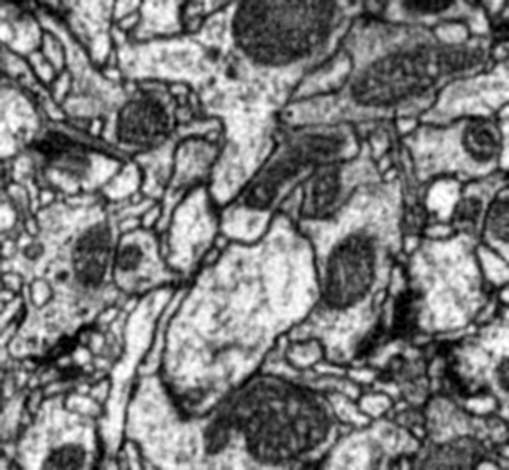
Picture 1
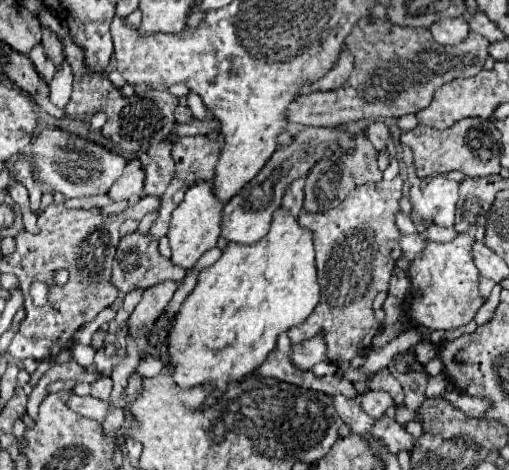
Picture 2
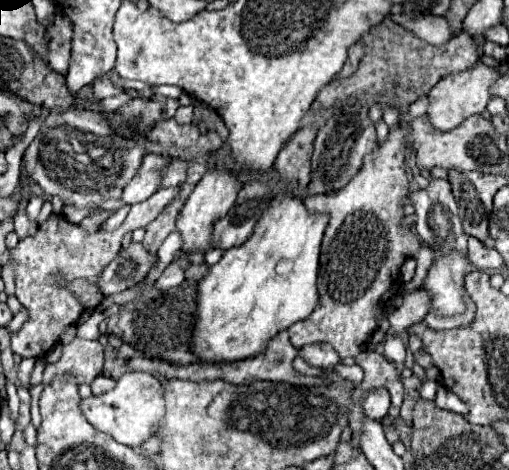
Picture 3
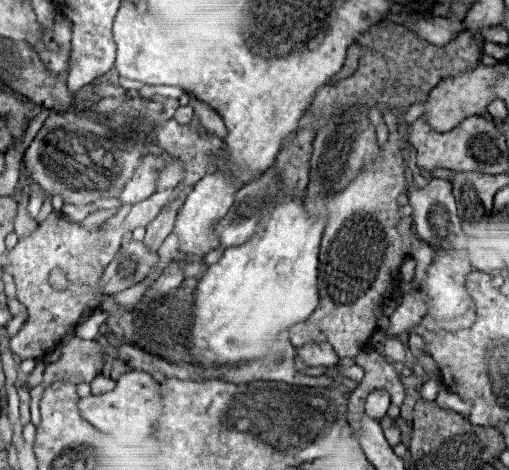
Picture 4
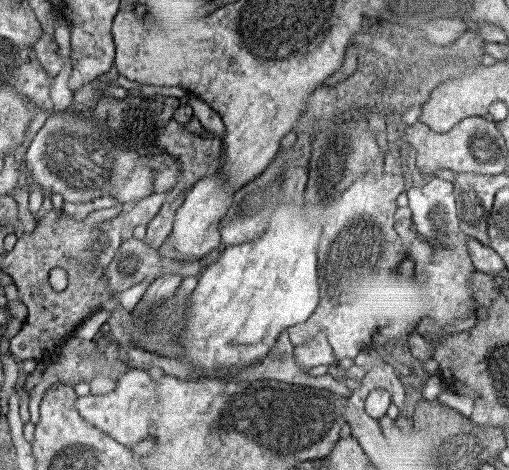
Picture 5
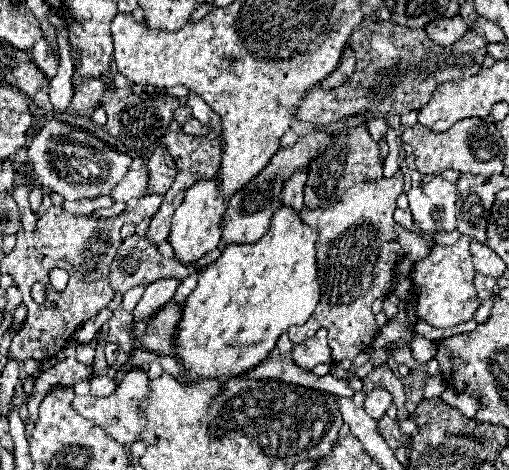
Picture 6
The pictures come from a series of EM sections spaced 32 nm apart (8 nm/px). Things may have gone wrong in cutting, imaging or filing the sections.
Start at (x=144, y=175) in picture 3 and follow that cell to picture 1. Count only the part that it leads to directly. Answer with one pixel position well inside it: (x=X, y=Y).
(x=127, y=182)

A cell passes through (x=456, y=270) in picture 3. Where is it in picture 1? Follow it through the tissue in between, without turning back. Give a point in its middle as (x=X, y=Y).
(x=446, y=293)

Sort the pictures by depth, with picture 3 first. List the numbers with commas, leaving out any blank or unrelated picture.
3, 4, 5, 6, 2, 1

